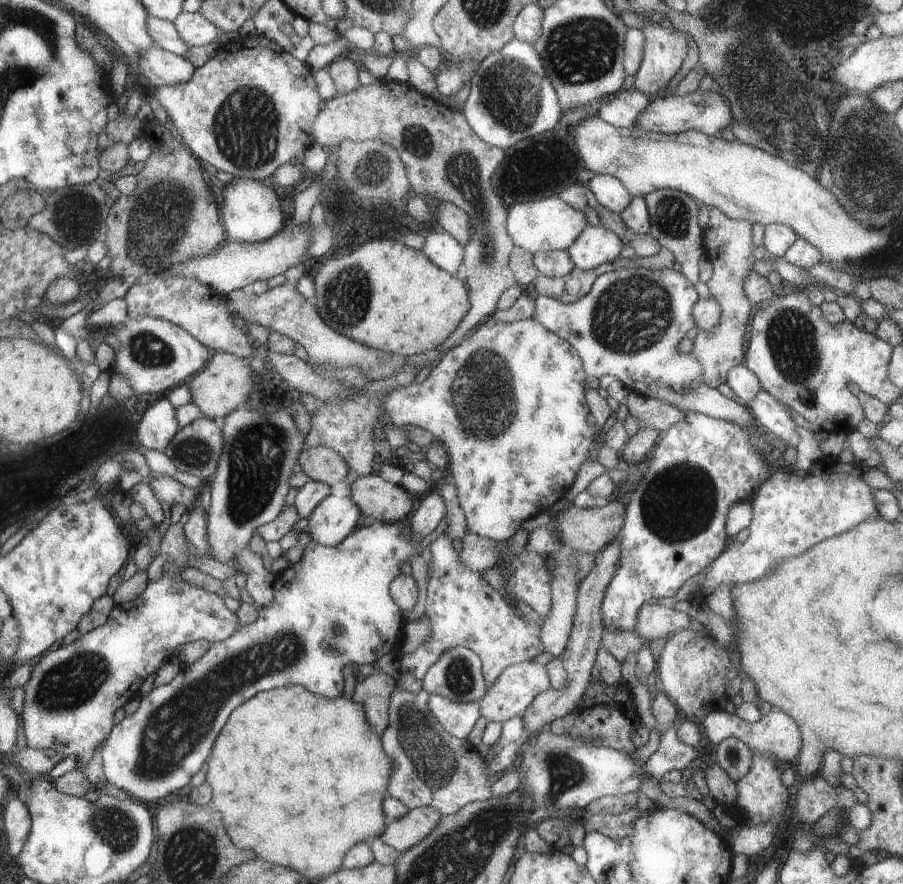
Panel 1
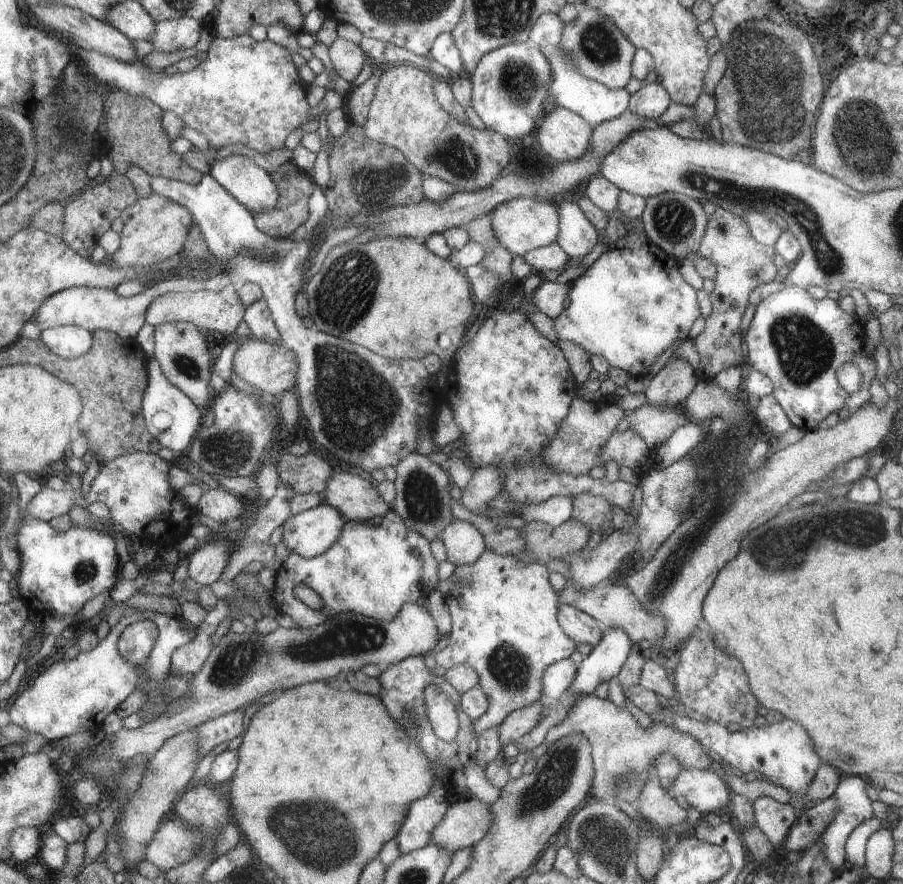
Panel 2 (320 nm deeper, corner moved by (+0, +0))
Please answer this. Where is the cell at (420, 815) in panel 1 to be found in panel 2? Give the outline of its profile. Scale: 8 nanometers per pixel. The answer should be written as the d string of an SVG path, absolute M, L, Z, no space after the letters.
M460 799L450 802L443 822L433 831L433 842L439 847L444 847L453 854L461 848L472 847L479 843L484 836L489 834L493 826L495 816L491 811L490 805L478 799Z

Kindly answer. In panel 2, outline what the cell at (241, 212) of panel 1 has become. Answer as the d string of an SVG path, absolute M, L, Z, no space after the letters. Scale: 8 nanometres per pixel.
M239 153L216 159L209 173L252 214L269 211L279 202L278 185L251 157Z

